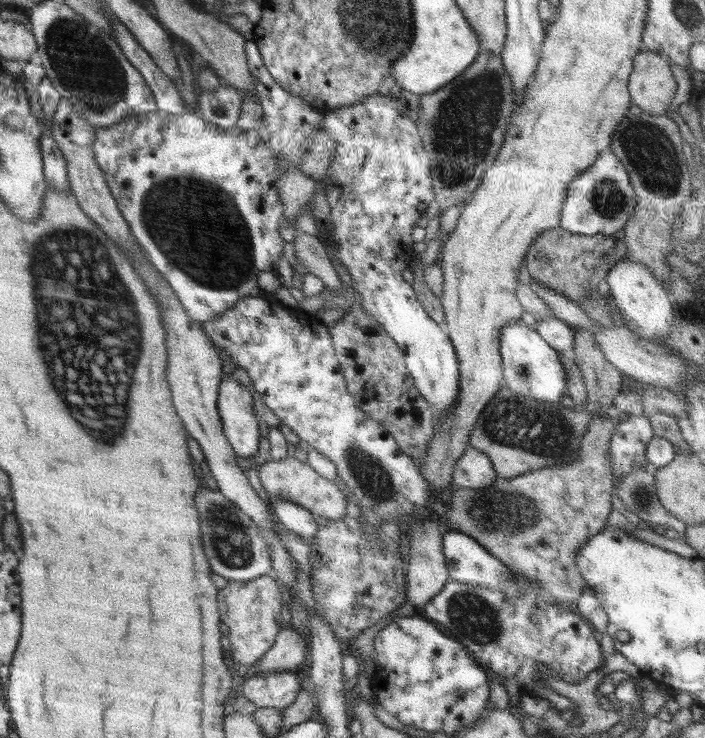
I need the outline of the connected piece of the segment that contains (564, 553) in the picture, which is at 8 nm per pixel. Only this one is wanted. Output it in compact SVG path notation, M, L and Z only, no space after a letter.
M601 413L595 415L593 420L588 422L588 430L580 444L578 460L574 462L560 467L552 465L552 468L539 468L511 479L499 476L488 488L449 490L446 496L447 530L462 532L474 538L490 554L509 567L525 585L541 591L552 604L562 606L564 610L575 610L582 590L588 587L576 565L576 554L589 538L596 536L607 526L608 514L613 510L611 500L614 476L610 468L610 437L614 426L608 416L604 417Z

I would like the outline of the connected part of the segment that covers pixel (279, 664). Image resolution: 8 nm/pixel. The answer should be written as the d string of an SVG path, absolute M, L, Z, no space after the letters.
M282 627L274 645L264 657L249 665L249 675L274 674L282 671L297 671L311 648L311 639L292 632L291 627Z

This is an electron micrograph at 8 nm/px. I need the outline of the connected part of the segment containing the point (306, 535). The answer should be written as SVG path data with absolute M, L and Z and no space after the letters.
M276 499L271 503L274 519L285 528L292 530L310 546L318 531L317 516L306 508L286 499Z

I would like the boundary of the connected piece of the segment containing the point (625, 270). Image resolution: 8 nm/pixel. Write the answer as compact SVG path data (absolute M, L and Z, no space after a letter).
M626 258L618 261L609 271L605 282L609 286L613 304L626 319L626 329L630 329L630 332L648 341L662 341L662 337L670 331L674 311L668 298L668 292L662 287L663 284L654 277L653 271L643 266L641 262Z

